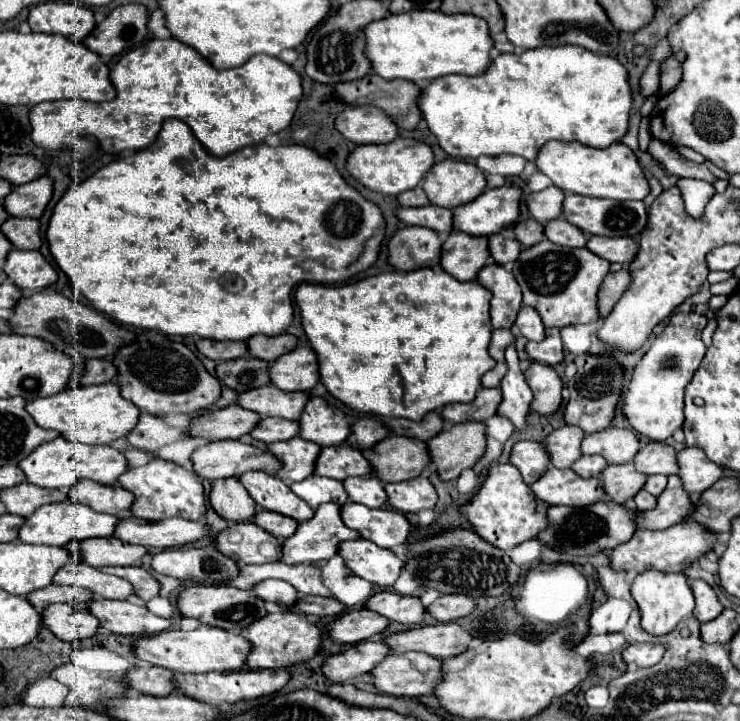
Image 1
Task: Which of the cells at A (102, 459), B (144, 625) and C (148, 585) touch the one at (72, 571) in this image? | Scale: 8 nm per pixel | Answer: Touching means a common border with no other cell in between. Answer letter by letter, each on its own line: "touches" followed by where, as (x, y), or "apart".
A: apart
B: touches (102, 597)
C: touches (118, 576)

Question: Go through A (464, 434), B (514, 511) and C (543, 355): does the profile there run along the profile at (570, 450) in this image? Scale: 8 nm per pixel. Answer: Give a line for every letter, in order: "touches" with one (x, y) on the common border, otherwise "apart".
A: apart
B: apart
C: apart

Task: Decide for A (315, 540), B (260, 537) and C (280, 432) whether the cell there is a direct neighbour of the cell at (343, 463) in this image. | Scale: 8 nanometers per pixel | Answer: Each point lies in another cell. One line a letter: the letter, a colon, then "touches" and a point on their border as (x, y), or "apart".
A: apart
B: apart
C: apart

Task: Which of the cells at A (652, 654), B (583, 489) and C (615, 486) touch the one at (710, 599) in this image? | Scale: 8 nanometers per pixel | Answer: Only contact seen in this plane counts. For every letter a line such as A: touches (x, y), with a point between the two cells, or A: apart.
A: apart
B: apart
C: apart

